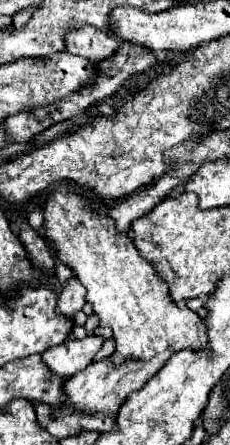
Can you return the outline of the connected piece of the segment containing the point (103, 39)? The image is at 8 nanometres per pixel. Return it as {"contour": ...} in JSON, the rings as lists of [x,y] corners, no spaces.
{"contour":[[[85,25],[83,29],[77,29],[77,31],[69,31],[65,35],[65,45],[67,45],[69,53],[87,57],[93,63],[101,63],[101,61],[113,57],[115,51],[119,49],[119,41],[113,35],[101,33],[99,29],[93,29],[89,25]]]}

